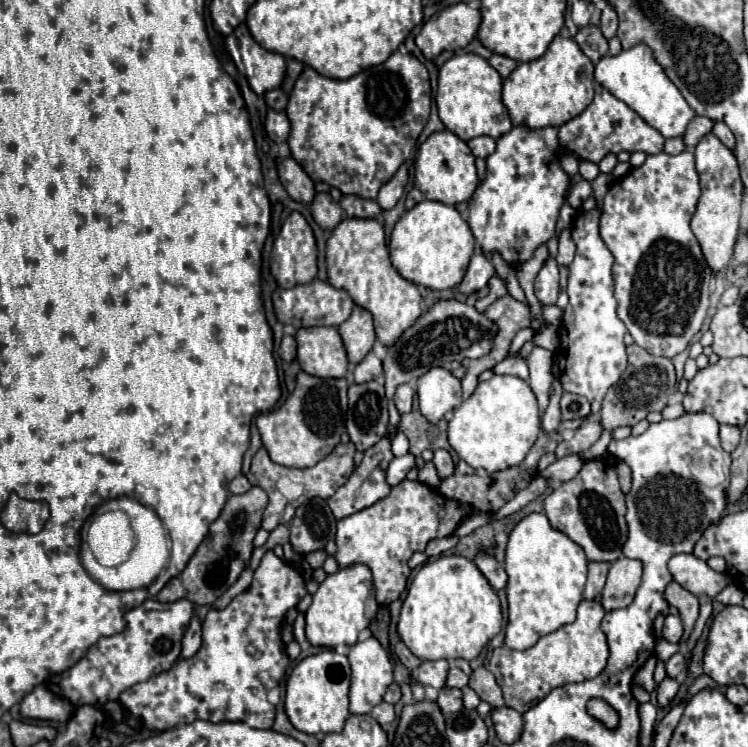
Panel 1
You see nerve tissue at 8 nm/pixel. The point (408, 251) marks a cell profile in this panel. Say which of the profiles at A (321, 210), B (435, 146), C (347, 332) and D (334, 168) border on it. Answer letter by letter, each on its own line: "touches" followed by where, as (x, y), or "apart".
A: apart
B: touches (439, 201)
C: apart
D: apart

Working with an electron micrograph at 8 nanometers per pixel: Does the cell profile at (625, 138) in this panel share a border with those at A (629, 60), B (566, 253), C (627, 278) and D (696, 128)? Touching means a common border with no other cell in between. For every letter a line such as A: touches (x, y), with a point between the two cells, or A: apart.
A: touches (631, 109)
B: apart
C: touches (656, 153)
D: apart

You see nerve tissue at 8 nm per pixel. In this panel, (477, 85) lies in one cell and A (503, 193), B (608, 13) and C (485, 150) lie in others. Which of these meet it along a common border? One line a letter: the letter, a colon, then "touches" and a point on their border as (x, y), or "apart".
A: touches (504, 133)
B: apart
C: touches (481, 135)

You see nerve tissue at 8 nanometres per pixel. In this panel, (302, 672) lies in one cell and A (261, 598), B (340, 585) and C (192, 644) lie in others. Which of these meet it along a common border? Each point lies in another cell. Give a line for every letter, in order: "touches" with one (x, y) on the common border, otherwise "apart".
A: touches (287, 674)
B: touches (332, 648)
C: apart

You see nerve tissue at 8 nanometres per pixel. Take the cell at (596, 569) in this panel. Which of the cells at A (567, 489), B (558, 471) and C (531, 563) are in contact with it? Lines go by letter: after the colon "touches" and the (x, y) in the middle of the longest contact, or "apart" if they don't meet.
A: touches (600, 561)
B: apart
C: touches (586, 580)

